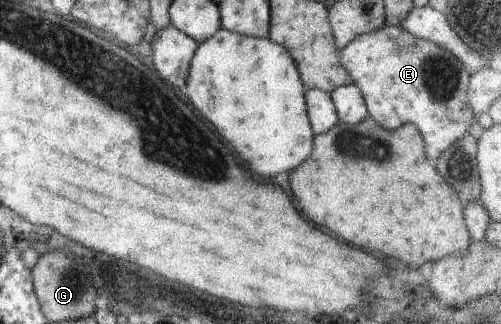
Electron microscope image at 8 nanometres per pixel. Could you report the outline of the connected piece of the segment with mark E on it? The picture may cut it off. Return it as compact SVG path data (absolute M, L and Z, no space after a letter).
M386 23L374 32L362 33L338 54L363 94L368 114L386 130L404 122L414 124L424 138L426 158L432 162L476 122L466 96L469 70L449 50L414 36L400 24Z

